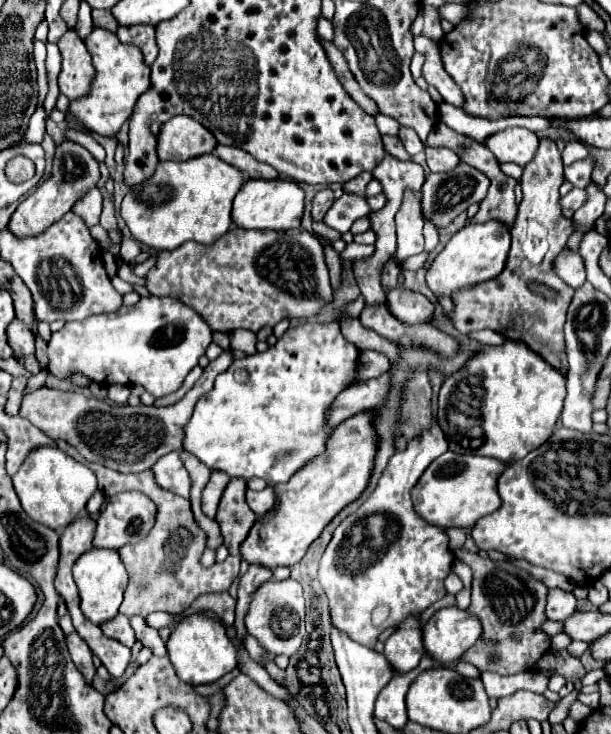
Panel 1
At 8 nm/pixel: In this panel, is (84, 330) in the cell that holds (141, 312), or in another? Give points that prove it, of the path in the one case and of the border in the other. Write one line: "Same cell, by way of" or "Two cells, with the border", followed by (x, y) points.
Same cell, by way of (113, 325)

